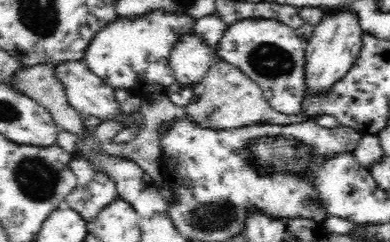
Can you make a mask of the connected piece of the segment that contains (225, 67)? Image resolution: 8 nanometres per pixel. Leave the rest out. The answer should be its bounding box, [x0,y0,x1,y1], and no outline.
[158,57,308,137]

